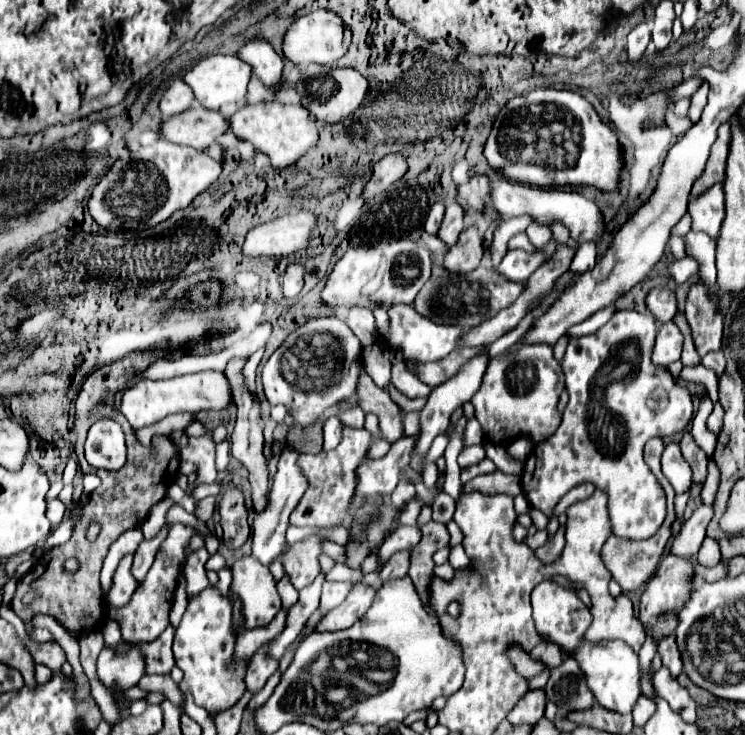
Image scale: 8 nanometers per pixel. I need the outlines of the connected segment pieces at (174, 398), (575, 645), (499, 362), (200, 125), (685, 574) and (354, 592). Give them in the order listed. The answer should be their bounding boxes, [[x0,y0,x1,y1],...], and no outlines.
[[121,370,233,430],[531,580,641,714],[471,344,565,444],[161,104,229,150],[639,554,693,644],[315,584,375,632]]

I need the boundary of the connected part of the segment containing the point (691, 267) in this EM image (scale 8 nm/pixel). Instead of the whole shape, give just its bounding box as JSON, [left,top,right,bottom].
[667,258,697,284]

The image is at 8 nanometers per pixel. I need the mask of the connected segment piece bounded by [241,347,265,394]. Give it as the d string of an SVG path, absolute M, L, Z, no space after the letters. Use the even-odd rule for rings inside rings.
M261 348L258 352L254 353L250 360L248 360L247 364L243 366L243 376L245 376L245 384L247 384L247 390L251 392L251 394L255 394L256 390L256 371L257 367L264 355L265 348Z

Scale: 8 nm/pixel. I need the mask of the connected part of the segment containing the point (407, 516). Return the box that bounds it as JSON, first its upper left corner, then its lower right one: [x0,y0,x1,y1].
[400,499,422,526]

